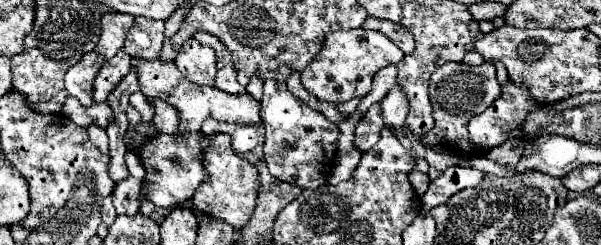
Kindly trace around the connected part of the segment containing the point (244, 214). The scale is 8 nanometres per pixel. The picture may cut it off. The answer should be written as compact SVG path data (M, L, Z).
M216 133L212 137L212 145L204 149L204 169L208 173L208 181L204 181L204 185L200 185L200 189L196 191L196 197L192 197L192 205L210 217L230 223L234 229L246 225L248 217L256 207L260 177L254 165L250 165L232 151L228 133Z

